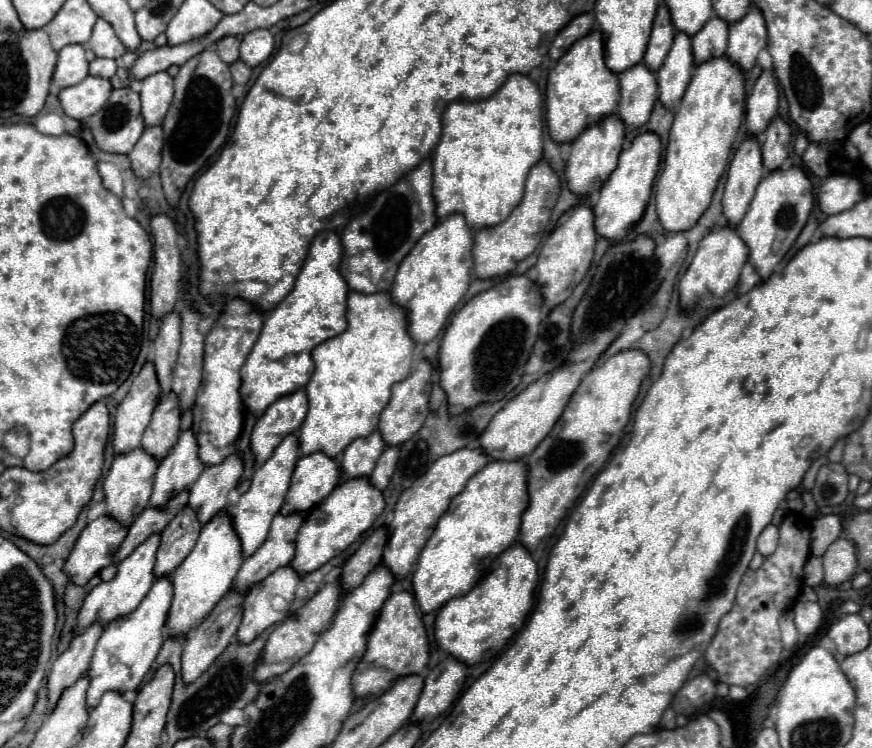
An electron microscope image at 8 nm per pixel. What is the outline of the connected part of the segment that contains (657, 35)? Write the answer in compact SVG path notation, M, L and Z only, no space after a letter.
M660 5L656 19L654 19L654 27L652 27L652 37L648 41L648 49L644 55L644 65L648 65L648 69L652 69L652 73L658 71L660 65L664 63L664 57L668 55L668 49L672 47L674 35L676 35L676 31L672 27L668 7Z

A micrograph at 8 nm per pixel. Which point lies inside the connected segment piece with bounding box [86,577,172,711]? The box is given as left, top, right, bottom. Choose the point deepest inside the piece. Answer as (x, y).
(129, 645)

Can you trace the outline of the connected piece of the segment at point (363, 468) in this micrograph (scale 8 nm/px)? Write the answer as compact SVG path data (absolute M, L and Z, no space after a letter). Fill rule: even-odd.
M374 431L370 437L356 439L346 447L346 451L340 457L340 471L346 479L358 479L358 477L370 477L372 469L376 467L376 461L380 453L384 451L384 441L378 431Z

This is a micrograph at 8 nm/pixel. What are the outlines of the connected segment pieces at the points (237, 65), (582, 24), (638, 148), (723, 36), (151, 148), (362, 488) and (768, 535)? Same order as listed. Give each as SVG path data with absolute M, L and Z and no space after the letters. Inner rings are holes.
M240 59L230 65L230 73L232 73L234 83L238 83L238 85L246 85L250 79L250 67L244 65Z
M582 13L582 15L578 15L576 19L572 19L572 21L556 35L556 39L552 41L550 51L548 51L550 59L552 59L552 61L558 61L558 59L570 49L572 43L576 43L580 37L586 37L592 29L594 29L594 15L592 15L592 13Z
M644 133L638 135L630 149L624 149L620 153L620 161L616 171L612 171L612 177L602 185L600 189L600 199L594 205L594 217L598 221L596 231L600 237L606 237L608 241L622 241L628 231L640 221L646 203L652 193L652 183L658 173L660 165L660 137L654 133Z
M714 17L692 37L692 55L696 65L722 57L728 45L728 23Z
M146 127L140 141L134 145L130 157L132 171L140 179L148 179L160 167L160 151L162 151L162 127Z
M346 481L338 485L320 505L316 505L306 517L298 531L296 541L296 555L290 561L290 567L302 577L306 573L312 573L320 569L324 563L328 563L332 557L340 555L344 549L348 549L366 529L372 527L376 517L384 509L384 497L378 489L372 489L370 481Z
M770 523L770 525L760 533L760 537L758 537L758 551L760 551L764 557L768 557L768 555L774 553L776 545L778 545L778 527Z

